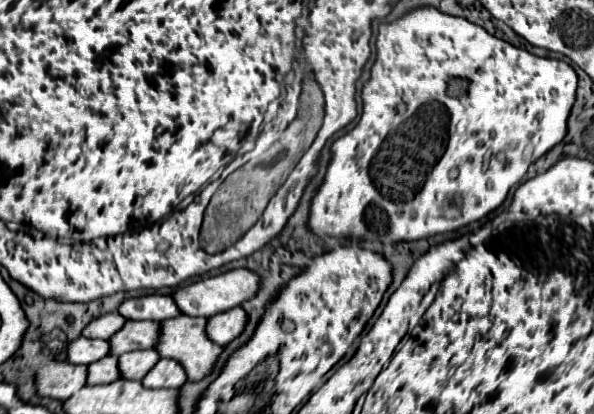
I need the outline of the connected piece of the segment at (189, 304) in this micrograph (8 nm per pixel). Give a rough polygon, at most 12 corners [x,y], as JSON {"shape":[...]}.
{"shape":[[234,268],[178,288],[182,314],[212,318],[252,300],[254,270]]}

